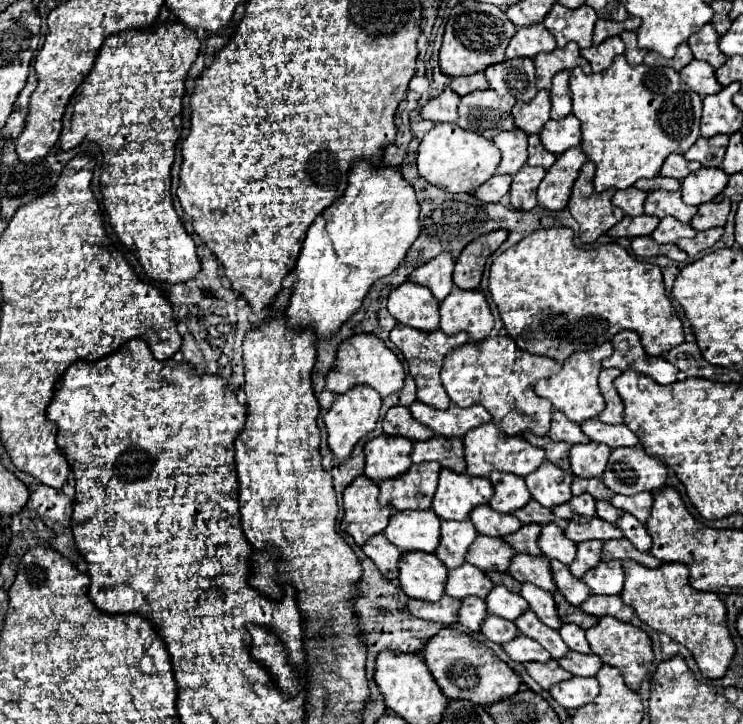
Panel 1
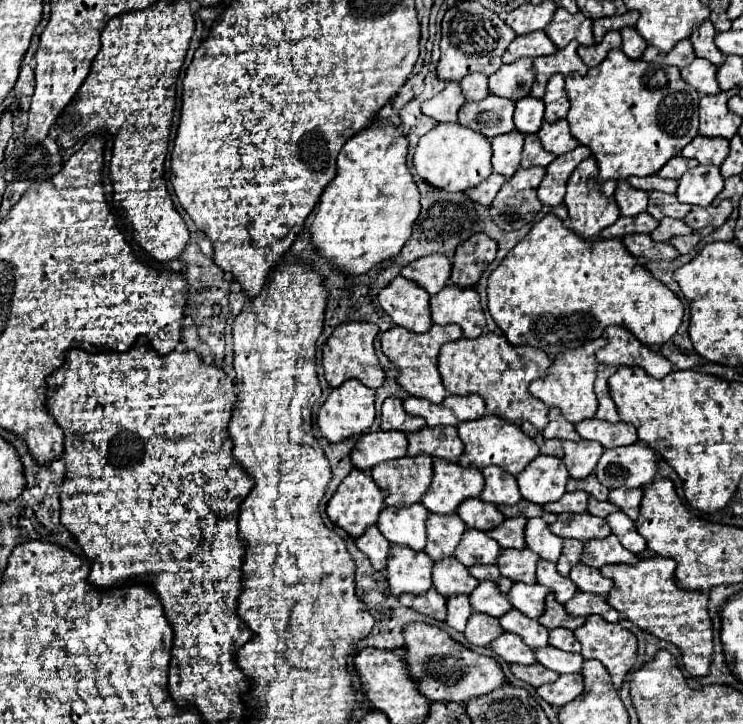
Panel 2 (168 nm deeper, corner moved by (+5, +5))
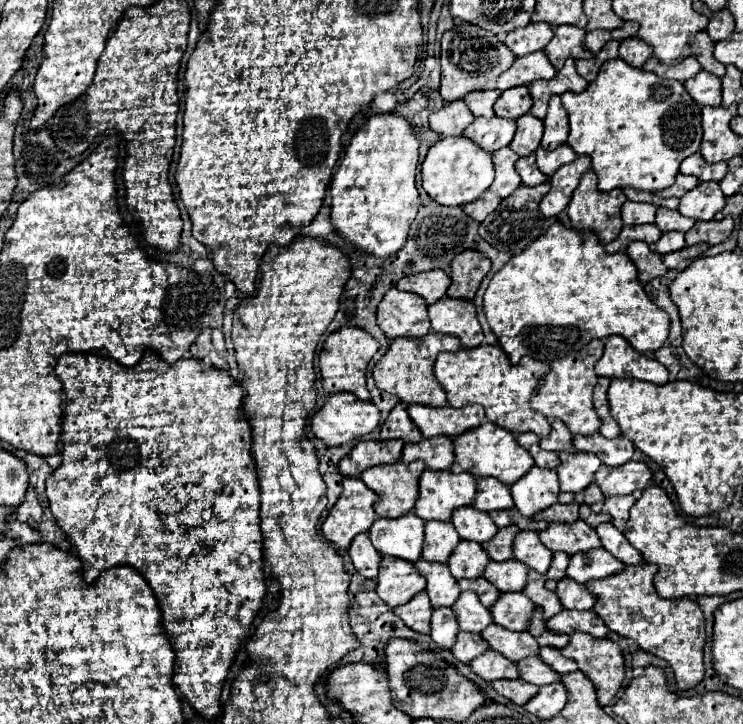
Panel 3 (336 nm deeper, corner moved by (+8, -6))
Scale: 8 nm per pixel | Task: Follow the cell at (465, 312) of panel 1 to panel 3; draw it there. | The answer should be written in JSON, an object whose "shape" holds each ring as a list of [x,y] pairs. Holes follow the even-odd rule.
{"shape":[[[440,298],[428,306],[432,332],[458,336],[462,348],[476,348],[484,342],[480,322],[476,318],[476,308],[470,300]]]}

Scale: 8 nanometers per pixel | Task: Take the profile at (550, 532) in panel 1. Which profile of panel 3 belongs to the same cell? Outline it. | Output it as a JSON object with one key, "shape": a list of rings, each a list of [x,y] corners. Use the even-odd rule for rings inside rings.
{"shape":[[[522,530],[514,540],[514,558],[524,562],[528,568],[546,574],[552,562],[552,552],[544,548],[534,530]]]}

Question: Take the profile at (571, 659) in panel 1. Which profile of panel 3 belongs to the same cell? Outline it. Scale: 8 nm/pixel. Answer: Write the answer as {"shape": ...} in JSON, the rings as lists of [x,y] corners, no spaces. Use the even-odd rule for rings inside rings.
{"shape":[[[528,658],[528,660],[520,660],[518,662],[518,670],[520,670],[520,678],[536,684],[536,686],[546,686],[546,684],[554,684],[554,682],[562,682],[562,674],[558,674],[556,670],[548,668],[548,664],[540,662],[540,658]]]}

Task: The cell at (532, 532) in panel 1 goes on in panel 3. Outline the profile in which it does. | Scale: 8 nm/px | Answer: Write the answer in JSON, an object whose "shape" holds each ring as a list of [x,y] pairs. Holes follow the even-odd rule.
{"shape":[[[516,526],[500,528],[492,540],[488,540],[488,542],[482,544],[482,548],[488,552],[488,556],[492,560],[498,560],[498,562],[510,560],[512,558],[512,542],[514,542],[514,538],[516,538],[518,532],[520,530]]]}

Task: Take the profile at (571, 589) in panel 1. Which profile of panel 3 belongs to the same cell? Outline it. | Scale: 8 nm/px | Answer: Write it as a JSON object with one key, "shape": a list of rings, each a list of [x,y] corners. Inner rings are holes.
{"shape":[[[530,570],[530,574],[528,574],[528,584],[526,584],[526,588],[524,588],[524,594],[526,594],[536,606],[542,606],[542,608],[544,608],[544,616],[546,616],[546,620],[548,620],[548,618],[556,616],[564,606],[560,604],[558,596],[544,586],[544,582],[546,582],[546,576],[544,576],[544,574],[540,574],[540,572],[536,572],[536,570]]]}

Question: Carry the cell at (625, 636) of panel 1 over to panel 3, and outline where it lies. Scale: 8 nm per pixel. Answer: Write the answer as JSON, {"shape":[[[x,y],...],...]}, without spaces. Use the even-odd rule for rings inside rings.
{"shape":[[[576,632],[570,636],[568,646],[562,648],[562,654],[576,660],[578,668],[592,680],[600,706],[606,706],[616,696],[626,672],[624,656],[616,642]]]}

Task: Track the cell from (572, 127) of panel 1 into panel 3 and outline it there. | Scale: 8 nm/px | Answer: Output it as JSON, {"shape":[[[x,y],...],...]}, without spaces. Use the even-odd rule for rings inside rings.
{"shape":[[[560,144],[554,150],[544,150],[540,146],[534,154],[536,154],[538,168],[548,176],[552,176],[560,166],[564,166],[564,164],[568,164],[568,162],[572,162],[576,158],[576,154],[572,152],[572,148],[568,144]]]}

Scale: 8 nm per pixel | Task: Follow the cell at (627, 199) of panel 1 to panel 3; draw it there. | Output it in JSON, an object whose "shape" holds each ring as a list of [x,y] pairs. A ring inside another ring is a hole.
{"shape":[[[626,202],[622,206],[622,222],[626,226],[636,226],[636,224],[648,224],[654,222],[656,216],[656,206],[652,204],[640,204],[640,202]]]}

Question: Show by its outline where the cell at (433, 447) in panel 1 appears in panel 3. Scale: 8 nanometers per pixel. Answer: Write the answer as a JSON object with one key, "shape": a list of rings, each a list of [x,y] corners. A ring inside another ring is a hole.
{"shape":[[[436,436],[432,440],[422,438],[416,444],[406,444],[402,452],[402,462],[410,464],[414,460],[424,460],[430,470],[450,470],[454,462],[452,438]]]}

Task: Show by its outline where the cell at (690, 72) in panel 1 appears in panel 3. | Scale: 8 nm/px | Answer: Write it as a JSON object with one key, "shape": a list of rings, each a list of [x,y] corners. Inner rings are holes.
{"shape":[[[700,70],[696,76],[688,78],[684,82],[688,94],[700,104],[700,106],[718,106],[722,102],[722,92],[720,92],[720,78],[714,76],[712,72]]]}

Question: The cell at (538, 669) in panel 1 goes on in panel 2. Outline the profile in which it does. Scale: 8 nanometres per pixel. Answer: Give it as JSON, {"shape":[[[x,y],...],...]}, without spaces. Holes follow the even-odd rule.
{"shape":[[[533,663],[533,665],[511,665],[509,669],[511,669],[511,673],[517,679],[529,683],[535,689],[545,685],[545,683],[551,683],[551,681],[555,681],[559,677],[555,671],[549,671],[543,665],[539,665],[539,663]]]}

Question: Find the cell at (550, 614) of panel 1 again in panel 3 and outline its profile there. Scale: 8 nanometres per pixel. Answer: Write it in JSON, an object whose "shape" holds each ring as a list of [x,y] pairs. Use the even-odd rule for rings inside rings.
{"shape":[[[524,592],[514,594],[502,594],[498,602],[490,608],[492,618],[496,624],[508,628],[508,630],[526,630],[528,622],[532,620],[534,604],[524,596]]]}

